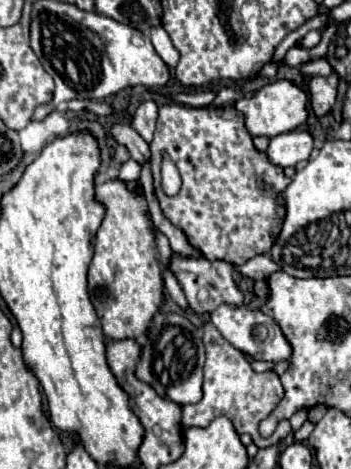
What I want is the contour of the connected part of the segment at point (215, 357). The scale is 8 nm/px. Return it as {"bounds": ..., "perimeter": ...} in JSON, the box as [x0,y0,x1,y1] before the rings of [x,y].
{"bounds":[181,320,291,448],"perimeter":[[[211,320],[203,324],[203,344],[205,344],[205,350],[207,350],[205,378],[203,378],[203,398],[197,404],[183,406],[183,420],[181,420],[183,428],[191,428],[191,426],[205,428],[205,426],[209,426],[209,422],[213,418],[227,416],[227,418],[231,418],[235,430],[239,434],[245,434],[245,432],[251,434],[253,442],[259,448],[271,446],[275,442],[281,442],[291,432],[289,420],[279,422],[277,428],[275,428],[275,432],[271,434],[271,438],[263,438],[259,434],[259,422],[263,418],[267,418],[267,414],[271,414],[271,410],[275,410],[275,406],[283,398],[283,386],[279,382],[279,376],[273,370],[257,374],[251,368],[251,364],[243,358],[243,352],[237,350],[235,346],[231,346],[219,334],[219,330],[215,330],[215,326],[213,326]]]}

